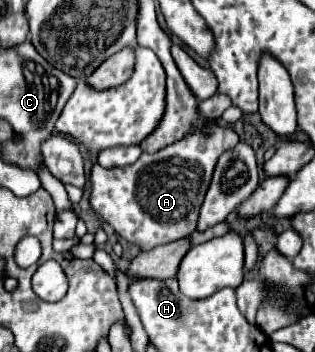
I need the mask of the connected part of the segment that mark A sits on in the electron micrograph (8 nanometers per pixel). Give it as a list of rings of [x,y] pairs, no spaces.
[[[209,119],[205,127],[213,129],[209,133],[189,133],[185,139],[179,139],[153,155],[141,153],[133,165],[105,169],[95,163],[91,167],[91,207],[121,239],[137,245],[141,251],[151,251],[157,245],[177,241],[195,231],[199,207],[219,157],[241,141],[231,127],[221,127],[215,119]]]

